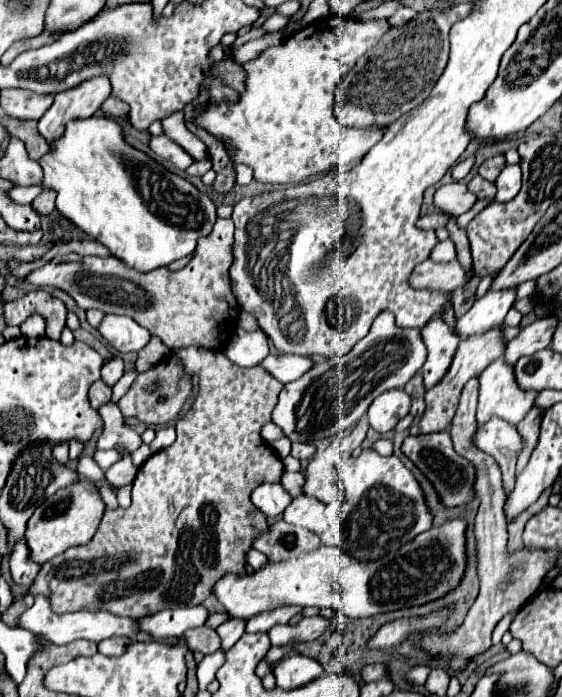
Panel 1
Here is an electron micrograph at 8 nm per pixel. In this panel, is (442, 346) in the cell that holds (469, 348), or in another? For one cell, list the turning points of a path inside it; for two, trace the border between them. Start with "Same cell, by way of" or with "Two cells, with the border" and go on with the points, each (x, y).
Two cells, with the border (426, 390), (432, 389), (444, 377), (444, 374), (449, 370), (453, 357), (455, 356), (457, 347), (459, 346), (460, 340)

